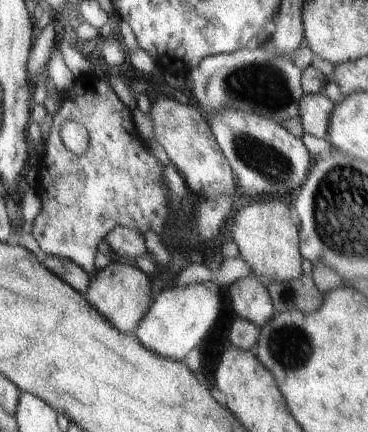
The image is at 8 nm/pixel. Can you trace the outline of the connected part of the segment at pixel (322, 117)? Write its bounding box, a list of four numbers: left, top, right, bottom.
[300,93,336,140]

